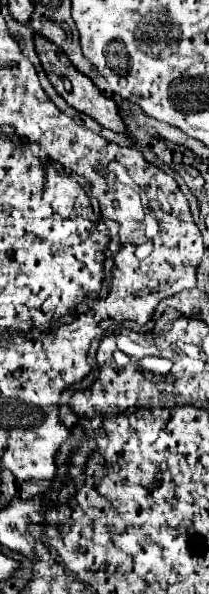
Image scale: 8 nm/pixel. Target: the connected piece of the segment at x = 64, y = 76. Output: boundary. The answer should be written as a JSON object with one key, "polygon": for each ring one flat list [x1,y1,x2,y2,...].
{"polygon":[[35,35,35,49,37,49,39,61,41,61,41,65,43,65,45,73,47,73,47,77,49,77,51,85,55,87,55,91,57,91,73,109,77,109,79,113,83,113,83,115,95,119,95,121,97,121,101,127,105,127,105,129,111,129,111,131,123,133,123,135,129,133,129,131,125,129,125,123,123,123,121,115,119,115,117,103,115,103,113,99,101,95,101,91,95,87,95,83,93,83,87,75,79,73,79,71,71,65,71,61,65,57,65,53,63,53,57,45,53,45,51,41,47,41,47,39,41,37,41,35]]}

